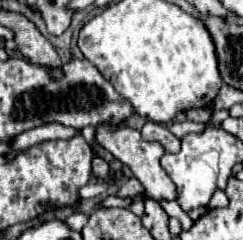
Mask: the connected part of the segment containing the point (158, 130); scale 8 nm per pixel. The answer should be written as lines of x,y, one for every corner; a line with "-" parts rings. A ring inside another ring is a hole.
153,121
145,123
145,127
141,129
141,135
143,135
143,139
147,139
147,141
153,141
153,139
159,141
159,143
165,147
167,153
177,153
179,147
181,147
181,139
177,139
177,137
169,131
169,127
167,127
167,125
161,125
161,123
153,123

